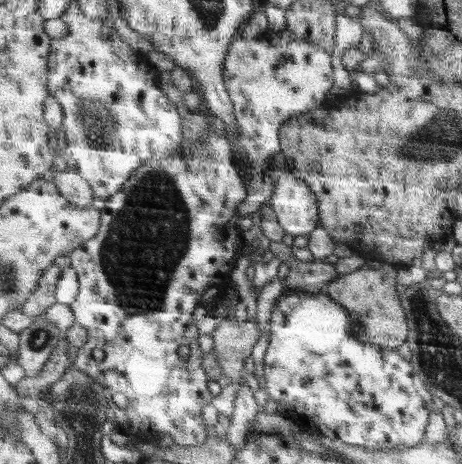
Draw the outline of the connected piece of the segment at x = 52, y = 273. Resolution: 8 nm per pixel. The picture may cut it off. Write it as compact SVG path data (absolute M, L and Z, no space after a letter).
M51 265L51 269L47 269L47 273L41 279L41 289L27 301L23 309L25 315L41 315L57 303L57 289L59 281L63 279L63 273L65 269L61 265Z

